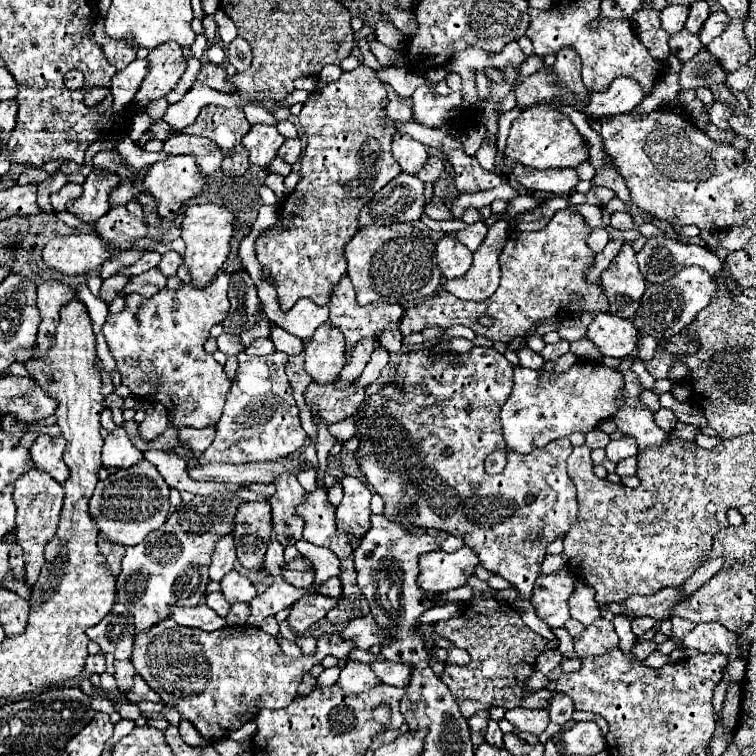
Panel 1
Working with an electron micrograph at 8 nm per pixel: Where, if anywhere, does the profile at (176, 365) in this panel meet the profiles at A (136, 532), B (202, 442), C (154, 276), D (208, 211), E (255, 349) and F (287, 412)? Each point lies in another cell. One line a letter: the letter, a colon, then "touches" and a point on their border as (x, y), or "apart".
A: apart
B: touches (195, 427)
C: touches (144, 296)
D: touches (207, 285)
E: apart
F: touches (224, 403)

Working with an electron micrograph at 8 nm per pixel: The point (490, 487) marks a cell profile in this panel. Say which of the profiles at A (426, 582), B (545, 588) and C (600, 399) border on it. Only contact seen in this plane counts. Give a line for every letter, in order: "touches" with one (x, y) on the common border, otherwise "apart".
A: touches (474, 551)
B: touches (534, 586)
C: touches (502, 426)

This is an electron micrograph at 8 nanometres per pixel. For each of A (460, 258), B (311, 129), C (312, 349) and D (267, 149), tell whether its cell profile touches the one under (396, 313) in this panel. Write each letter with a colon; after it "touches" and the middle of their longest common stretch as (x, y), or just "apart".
A: apart
B: touches (334, 284)
C: touches (343, 336)
D: apart

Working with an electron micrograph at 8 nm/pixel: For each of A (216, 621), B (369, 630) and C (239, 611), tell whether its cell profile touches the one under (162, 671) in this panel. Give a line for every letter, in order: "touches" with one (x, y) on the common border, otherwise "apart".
A: touches (195, 627)
B: touches (348, 639)
C: touches (237, 626)

